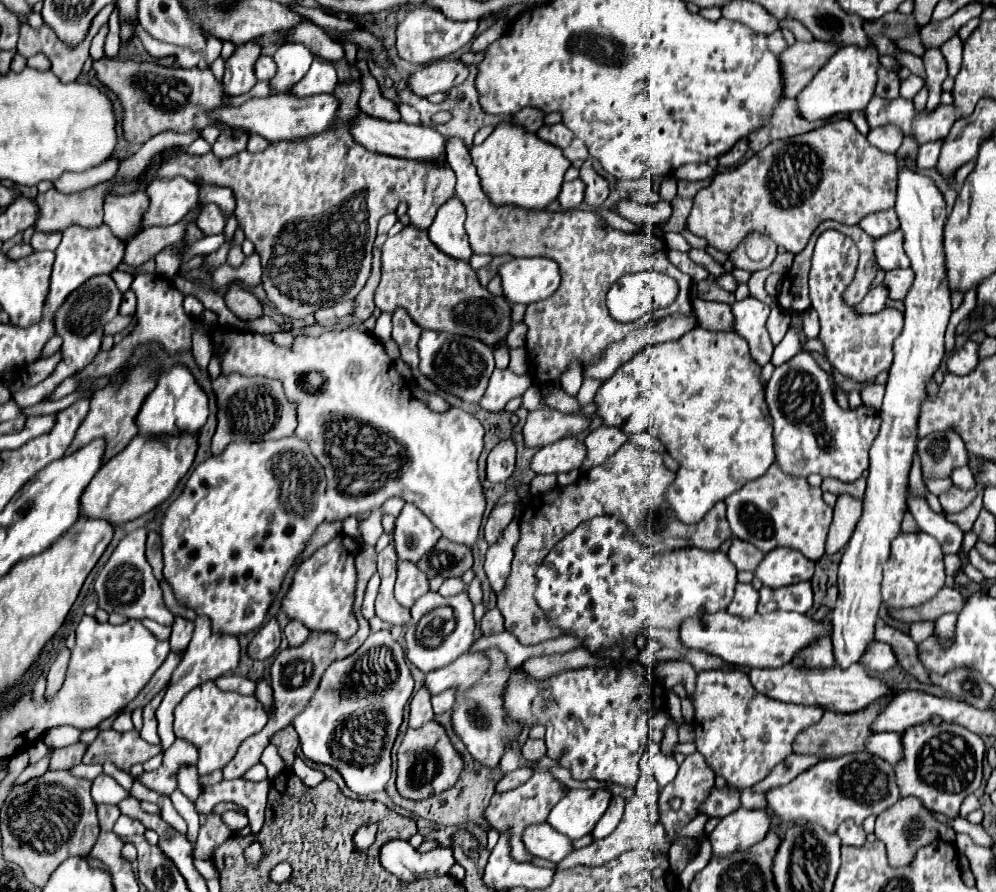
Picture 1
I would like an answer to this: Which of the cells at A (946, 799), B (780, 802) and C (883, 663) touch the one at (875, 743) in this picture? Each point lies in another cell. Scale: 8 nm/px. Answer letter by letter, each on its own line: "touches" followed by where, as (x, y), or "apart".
A: touches (901, 751)
B: touches (879, 757)
C: apart

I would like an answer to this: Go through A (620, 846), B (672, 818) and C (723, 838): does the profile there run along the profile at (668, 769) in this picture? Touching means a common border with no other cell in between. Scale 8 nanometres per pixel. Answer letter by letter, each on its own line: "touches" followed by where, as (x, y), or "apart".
A: touches (656, 780)
B: touches (672, 780)
C: apart

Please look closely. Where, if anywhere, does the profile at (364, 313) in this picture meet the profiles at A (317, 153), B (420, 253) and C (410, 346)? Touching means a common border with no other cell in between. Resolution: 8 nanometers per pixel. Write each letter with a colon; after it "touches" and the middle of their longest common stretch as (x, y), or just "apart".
A: touches (369, 274)
B: touches (380, 278)
C: apart

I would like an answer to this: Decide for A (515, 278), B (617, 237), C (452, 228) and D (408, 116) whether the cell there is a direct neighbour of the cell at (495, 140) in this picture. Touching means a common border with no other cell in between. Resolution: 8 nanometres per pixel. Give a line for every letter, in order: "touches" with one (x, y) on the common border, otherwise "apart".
A: apart
B: touches (487, 196)
C: apart
D: apart

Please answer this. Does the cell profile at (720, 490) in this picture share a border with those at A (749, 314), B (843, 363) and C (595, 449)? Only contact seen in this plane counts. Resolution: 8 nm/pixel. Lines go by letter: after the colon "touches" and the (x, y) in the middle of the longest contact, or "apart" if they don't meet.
A: touches (748, 348)
B: apart
C: touches (619, 428)

